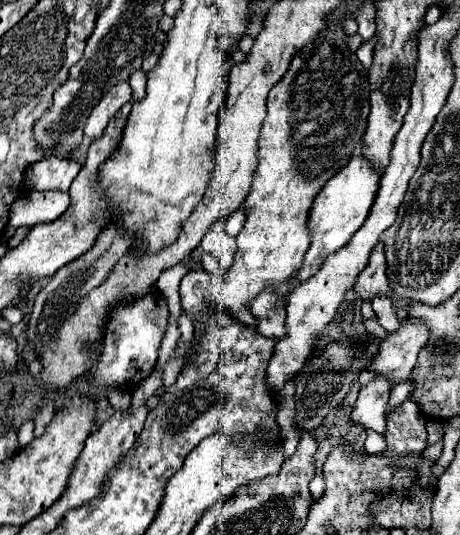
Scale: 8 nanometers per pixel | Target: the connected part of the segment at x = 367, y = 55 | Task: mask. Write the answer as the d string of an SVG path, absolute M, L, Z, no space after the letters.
M374 37L372 40L362 43L356 51L359 61L366 70L368 70L373 63L373 52L376 42L377 37Z

